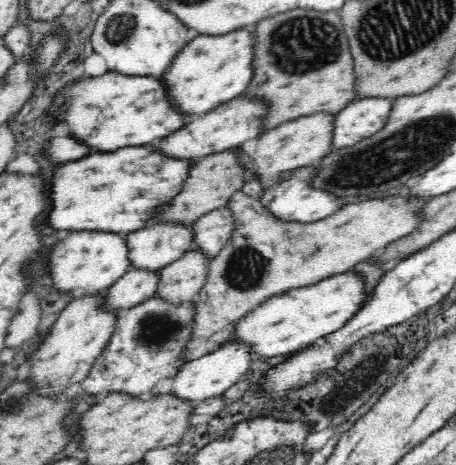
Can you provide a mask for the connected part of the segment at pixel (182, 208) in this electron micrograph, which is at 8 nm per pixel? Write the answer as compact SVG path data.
M229 149L199 158L190 166L188 176L182 184L182 190L170 202L158 206L156 212L150 216L150 222L164 221L164 223L172 225L192 225L195 220L198 220L198 217L226 207L228 198L236 190L242 188L242 184L248 176L253 175L255 177L253 171L250 172L244 167L240 167L238 155Z

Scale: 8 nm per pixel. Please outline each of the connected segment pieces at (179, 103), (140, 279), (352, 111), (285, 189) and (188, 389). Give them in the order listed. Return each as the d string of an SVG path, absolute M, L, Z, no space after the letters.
M245 29L224 36L192 36L162 74L174 108L186 116L201 115L240 96L252 80L254 39L255 35Z
M129 269L104 292L100 309L117 314L150 299L156 292L159 274L142 269Z
M363 98L348 102L334 114L332 147L347 148L376 135L390 116L393 99Z
M310 166L308 168L297 168L291 172L284 173L284 180L282 182L266 189L260 196L259 200L262 203L262 207L266 211L270 211L270 215L276 221L282 221L284 223L316 222L317 220L326 218L326 216L330 216L330 214L334 214L334 212L342 208L345 202L342 202L340 198L332 195L332 193L312 189L308 185L308 180L314 172L316 172L316 167Z
M227 341L220 347L217 347L214 352L180 366L176 376L173 378L170 395L194 404L211 398L218 398L230 386L234 386L241 378L249 375L247 372L248 366L250 366L252 361L250 355L251 352L248 345Z

